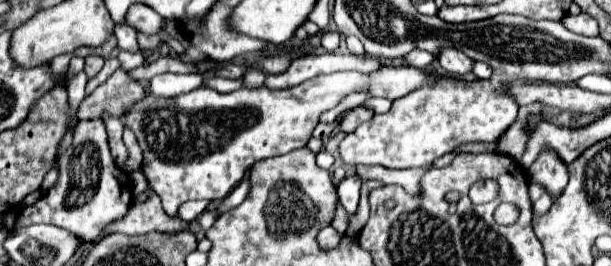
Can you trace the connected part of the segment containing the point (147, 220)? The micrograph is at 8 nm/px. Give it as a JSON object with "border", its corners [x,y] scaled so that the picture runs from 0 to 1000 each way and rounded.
{"border":[[[247,711],[241,726],[244,726],[244,748],[234,771],[218,763],[208,816],[175,846],[172,876],[195,868],[195,876],[208,876],[208,883],[234,883],[234,876],[247,876],[247,868],[293,876],[296,861],[309,861],[306,831],[296,831],[290,816],[277,816],[267,793],[264,748]]]}

